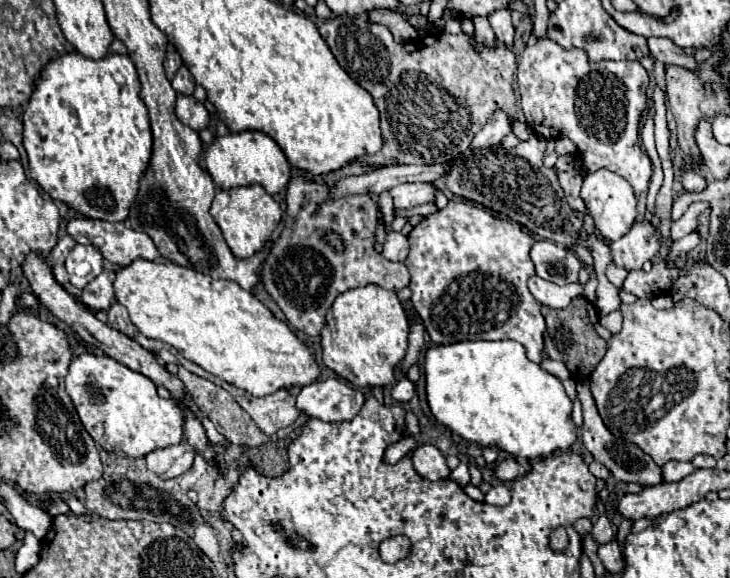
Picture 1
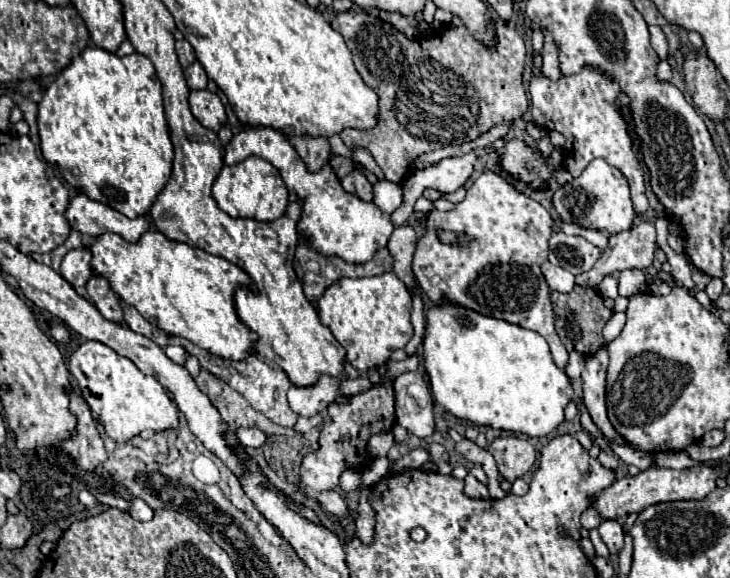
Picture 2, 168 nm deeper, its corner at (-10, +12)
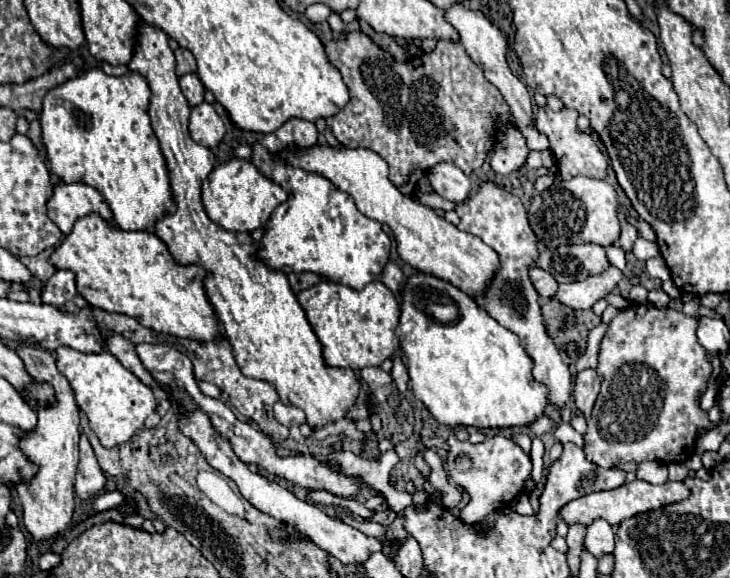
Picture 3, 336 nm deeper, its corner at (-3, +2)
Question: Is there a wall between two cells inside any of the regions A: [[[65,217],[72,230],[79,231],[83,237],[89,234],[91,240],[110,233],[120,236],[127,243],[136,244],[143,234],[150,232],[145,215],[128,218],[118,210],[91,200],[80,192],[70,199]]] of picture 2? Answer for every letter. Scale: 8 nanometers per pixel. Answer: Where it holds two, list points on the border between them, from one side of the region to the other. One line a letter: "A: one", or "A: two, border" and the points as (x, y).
A: one

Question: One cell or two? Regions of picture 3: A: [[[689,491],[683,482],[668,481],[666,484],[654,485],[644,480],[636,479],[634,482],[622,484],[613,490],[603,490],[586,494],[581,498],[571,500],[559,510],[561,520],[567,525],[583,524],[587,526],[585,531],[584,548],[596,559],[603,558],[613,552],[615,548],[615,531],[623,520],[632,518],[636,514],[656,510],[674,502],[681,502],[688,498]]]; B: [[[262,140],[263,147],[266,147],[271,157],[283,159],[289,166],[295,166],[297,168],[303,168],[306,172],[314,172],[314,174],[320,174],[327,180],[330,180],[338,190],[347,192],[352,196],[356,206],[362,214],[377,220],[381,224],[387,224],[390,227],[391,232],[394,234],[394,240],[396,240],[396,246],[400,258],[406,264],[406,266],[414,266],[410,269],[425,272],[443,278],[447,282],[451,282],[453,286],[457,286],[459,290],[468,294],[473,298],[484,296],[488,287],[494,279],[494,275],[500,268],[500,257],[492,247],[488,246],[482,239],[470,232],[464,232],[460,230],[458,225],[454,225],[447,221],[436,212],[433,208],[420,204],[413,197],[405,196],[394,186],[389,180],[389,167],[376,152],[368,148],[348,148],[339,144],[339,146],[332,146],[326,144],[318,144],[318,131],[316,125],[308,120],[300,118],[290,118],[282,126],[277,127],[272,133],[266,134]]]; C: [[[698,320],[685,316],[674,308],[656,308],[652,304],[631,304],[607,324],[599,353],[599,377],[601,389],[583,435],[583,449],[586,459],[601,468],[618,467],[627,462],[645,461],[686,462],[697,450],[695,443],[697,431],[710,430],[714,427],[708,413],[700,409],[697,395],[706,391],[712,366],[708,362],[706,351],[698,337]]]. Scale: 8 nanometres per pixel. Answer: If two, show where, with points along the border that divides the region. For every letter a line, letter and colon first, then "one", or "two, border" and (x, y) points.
A: two, border (587, 527), (595, 519), (602, 517), (615, 530)
B: two, border (317, 143), (310, 146), (293, 144), (270, 152)
C: one

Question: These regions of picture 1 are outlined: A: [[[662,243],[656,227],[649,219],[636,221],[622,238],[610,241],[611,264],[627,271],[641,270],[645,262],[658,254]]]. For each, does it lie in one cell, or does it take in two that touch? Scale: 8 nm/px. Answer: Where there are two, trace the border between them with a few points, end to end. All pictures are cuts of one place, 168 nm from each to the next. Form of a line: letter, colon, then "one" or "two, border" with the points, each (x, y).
A: one

